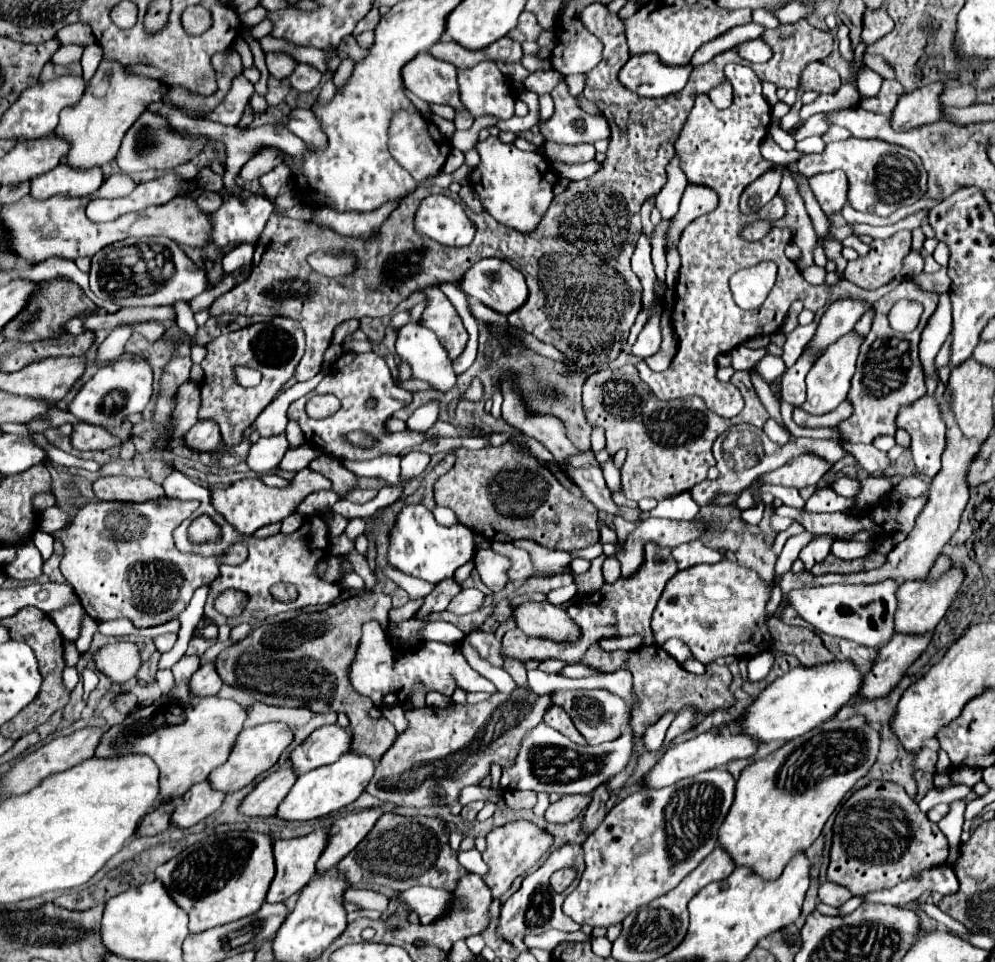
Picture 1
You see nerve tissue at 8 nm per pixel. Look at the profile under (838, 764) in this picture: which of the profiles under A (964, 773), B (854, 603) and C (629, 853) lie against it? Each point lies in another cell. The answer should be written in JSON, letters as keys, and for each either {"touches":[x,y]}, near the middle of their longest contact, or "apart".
{"A":"apart","B":"apart","C":{"touches":[727,813]}}

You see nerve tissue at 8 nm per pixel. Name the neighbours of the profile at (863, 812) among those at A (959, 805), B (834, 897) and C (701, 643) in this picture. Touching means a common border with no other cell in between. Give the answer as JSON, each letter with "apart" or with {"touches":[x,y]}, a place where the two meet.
{"A":{"touches":[944,834]},"B":{"touches":[842,885]},"C":"apart"}

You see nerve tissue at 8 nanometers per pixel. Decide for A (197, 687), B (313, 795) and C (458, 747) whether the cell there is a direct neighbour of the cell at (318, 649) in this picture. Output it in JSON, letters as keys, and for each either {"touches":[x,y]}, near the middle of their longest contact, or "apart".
{"A":{"touches":[217,672]},"B":{"touches":[364,755]},"C":{"touches":[388,748]}}

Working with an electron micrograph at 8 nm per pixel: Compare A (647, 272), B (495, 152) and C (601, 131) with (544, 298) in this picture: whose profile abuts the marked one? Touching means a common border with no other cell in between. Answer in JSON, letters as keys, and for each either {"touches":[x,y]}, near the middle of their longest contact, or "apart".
{"A":{"touches":[635,273]},"B":{"touches":[512,226]},"C":{"touches":[609,125]}}

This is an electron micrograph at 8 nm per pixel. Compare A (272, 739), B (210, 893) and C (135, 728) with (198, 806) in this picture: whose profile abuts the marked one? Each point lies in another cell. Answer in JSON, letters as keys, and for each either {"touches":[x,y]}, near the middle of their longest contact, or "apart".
{"A":{"touches":[214,787]},"B":"apart","C":{"touches":[189,788]}}

